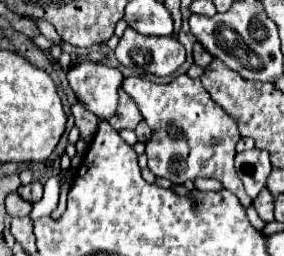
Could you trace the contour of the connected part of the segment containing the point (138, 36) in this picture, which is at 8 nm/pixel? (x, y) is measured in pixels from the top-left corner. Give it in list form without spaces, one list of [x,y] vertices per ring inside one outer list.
[[[127,27],[115,49],[115,57],[129,69],[165,77],[185,63],[185,47],[173,35],[143,35],[133,27]]]

